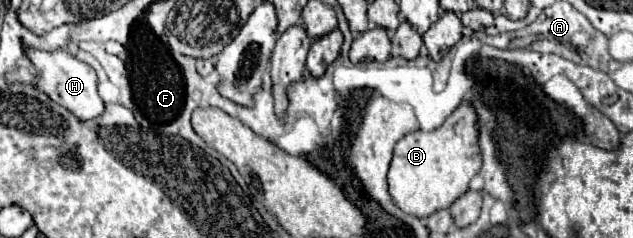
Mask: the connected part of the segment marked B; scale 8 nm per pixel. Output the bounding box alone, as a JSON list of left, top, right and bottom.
[388,102,482,218]

